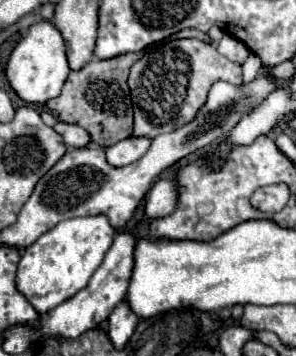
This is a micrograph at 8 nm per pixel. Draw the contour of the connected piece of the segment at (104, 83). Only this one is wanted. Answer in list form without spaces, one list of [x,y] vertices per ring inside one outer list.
[[[144,51],[127,53],[109,61],[97,61],[93,59],[85,69],[77,73],[69,73],[61,97],[47,101],[47,109],[55,111],[59,121],[63,123],[75,123],[81,125],[89,135],[91,141],[99,147],[115,145],[117,141],[123,141],[133,135],[133,105],[131,105],[131,93],[127,87],[129,69],[137,59],[141,59]]]

